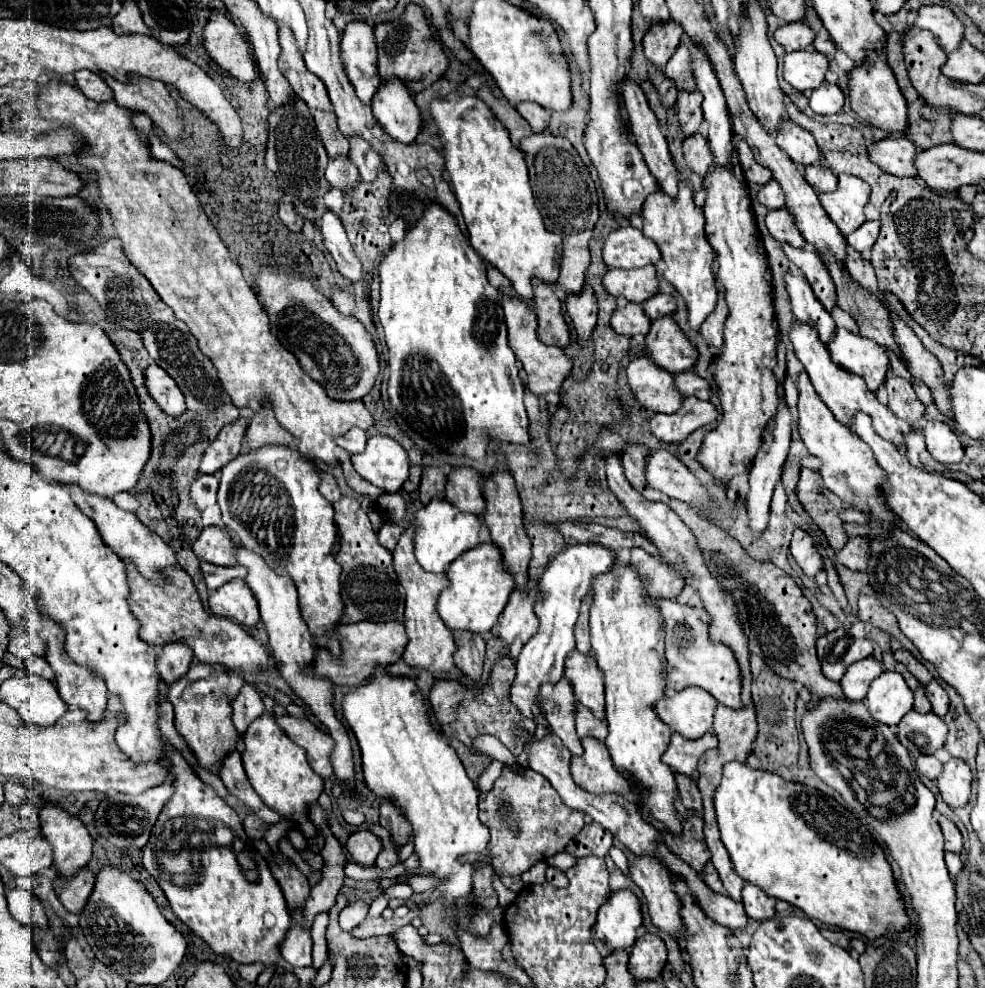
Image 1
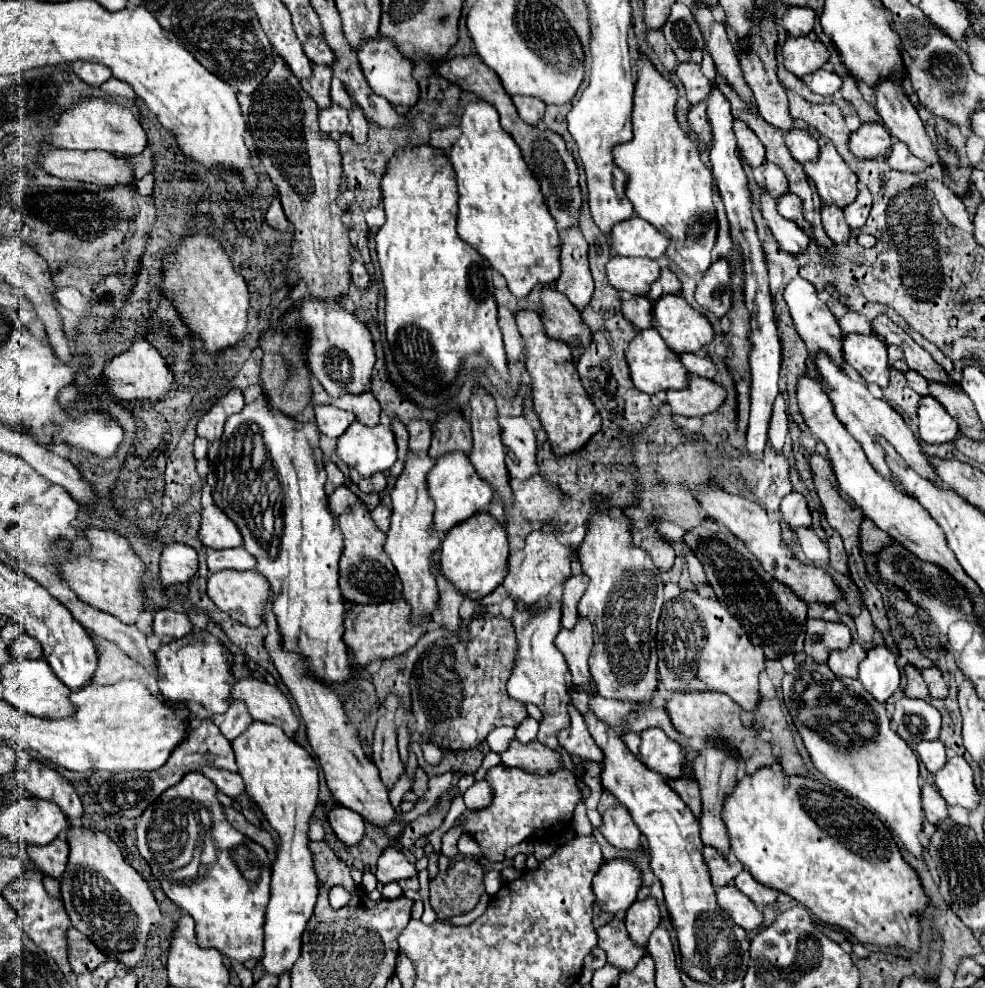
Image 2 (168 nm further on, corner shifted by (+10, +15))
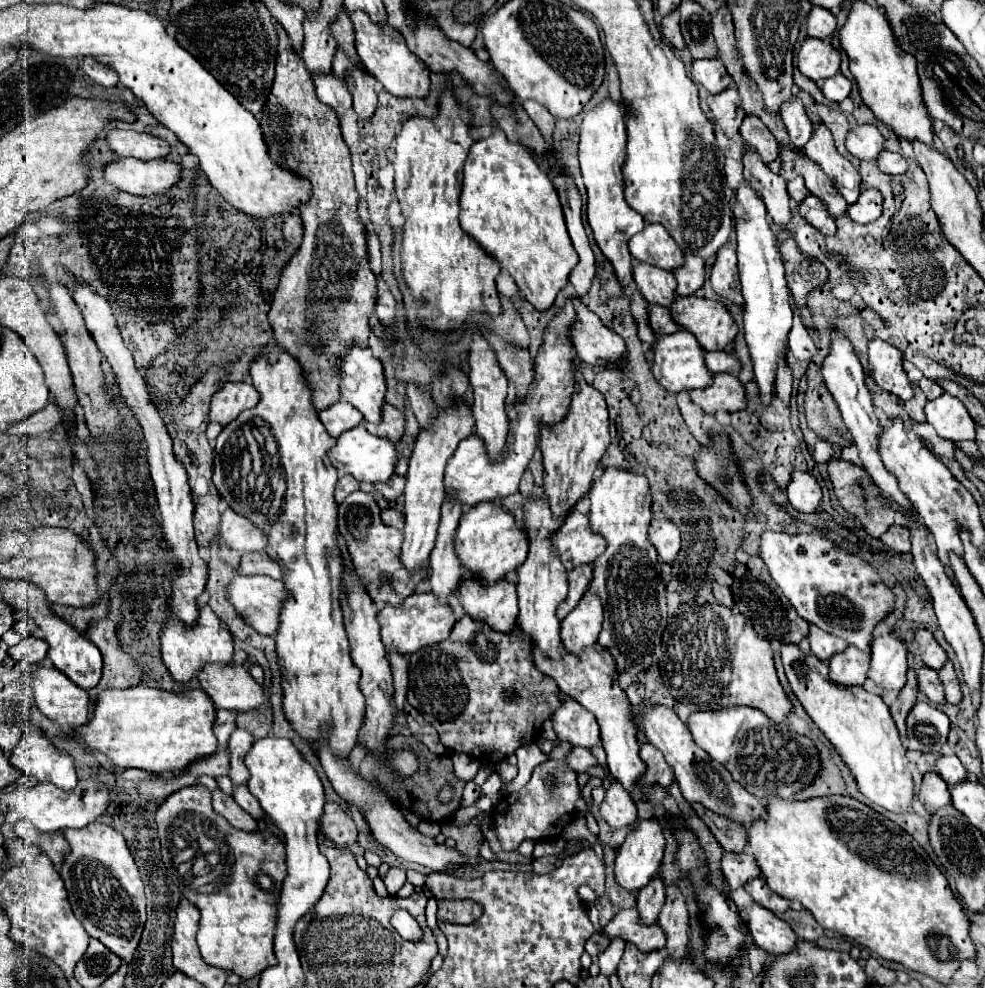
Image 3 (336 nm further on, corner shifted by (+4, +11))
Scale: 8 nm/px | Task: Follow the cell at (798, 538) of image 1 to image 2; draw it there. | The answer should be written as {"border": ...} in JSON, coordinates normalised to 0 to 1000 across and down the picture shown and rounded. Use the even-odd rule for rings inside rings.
{"border":[[[804,498],[800,500],[794,510],[792,510],[792,520],[794,520],[794,526],[798,526],[798,530],[808,536],[808,534],[822,534],[824,530],[824,524],[822,524],[822,518],[820,518],[820,512],[818,512],[818,506]]]}

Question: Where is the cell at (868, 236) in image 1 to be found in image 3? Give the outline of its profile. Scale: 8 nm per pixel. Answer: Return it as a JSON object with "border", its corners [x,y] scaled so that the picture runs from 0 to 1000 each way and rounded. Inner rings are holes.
{"border":[[[875,192],[873,200],[861,209],[861,219],[871,227],[887,225],[895,217],[895,196],[891,192]]]}

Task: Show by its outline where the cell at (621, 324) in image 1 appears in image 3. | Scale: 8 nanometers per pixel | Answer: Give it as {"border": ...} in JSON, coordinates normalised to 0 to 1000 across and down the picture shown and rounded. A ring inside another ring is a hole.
{"border":[[[664,308],[660,310],[660,328],[662,328],[662,332],[668,340],[684,338],[684,336],[690,334],[690,330],[682,324],[680,314],[672,312],[672,310],[664,310]]]}

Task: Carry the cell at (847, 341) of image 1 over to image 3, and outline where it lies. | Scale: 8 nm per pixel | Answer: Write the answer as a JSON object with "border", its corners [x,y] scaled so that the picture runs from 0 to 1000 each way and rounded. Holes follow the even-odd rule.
{"border":[[[883,344],[883,381],[893,393],[912,401],[914,405],[924,405],[928,401],[926,389],[916,372],[916,356],[897,344]]]}

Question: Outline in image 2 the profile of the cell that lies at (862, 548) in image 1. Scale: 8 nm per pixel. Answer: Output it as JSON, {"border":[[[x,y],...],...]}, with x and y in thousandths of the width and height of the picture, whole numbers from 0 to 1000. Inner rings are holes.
{"border":[[[881,524],[875,526],[875,530],[873,530],[873,557],[875,557],[875,559],[887,561],[887,559],[891,559],[897,551],[904,551],[904,549],[906,549],[906,545],[904,545],[899,538],[891,536],[885,526],[881,526]]]}

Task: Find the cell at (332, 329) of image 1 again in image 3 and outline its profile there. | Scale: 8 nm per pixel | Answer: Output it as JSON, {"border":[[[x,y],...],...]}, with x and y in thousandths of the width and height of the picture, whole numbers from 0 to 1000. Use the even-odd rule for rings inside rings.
{"border":[[[357,352],[347,366],[347,405],[370,419],[372,427],[386,429],[392,401],[390,374],[376,352]]]}

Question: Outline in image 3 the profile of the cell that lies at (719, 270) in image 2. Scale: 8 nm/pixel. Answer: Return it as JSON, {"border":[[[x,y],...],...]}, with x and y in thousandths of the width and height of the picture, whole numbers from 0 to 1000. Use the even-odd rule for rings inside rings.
{"border":[[[737,245],[735,251],[731,251],[727,259],[727,267],[721,275],[723,291],[733,300],[739,302],[747,308],[753,308],[753,296],[751,296],[751,281],[749,281],[749,271],[747,271],[747,247]]]}

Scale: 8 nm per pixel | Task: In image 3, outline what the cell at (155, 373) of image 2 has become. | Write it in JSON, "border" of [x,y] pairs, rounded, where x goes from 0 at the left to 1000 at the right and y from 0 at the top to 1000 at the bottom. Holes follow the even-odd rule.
{"border":[[[51,407],[45,415],[28,421],[26,425],[12,429],[6,433],[6,439],[12,441],[39,441],[43,437],[51,437],[57,429],[63,427],[63,417],[57,413],[55,407]]]}

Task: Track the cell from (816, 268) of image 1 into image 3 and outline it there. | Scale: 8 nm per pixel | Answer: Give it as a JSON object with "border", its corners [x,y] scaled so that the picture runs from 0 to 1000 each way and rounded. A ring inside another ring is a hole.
{"border":[[[757,146],[753,154],[753,164],[755,164],[755,180],[763,186],[763,192],[768,192],[768,196],[774,198],[786,227],[798,231],[802,225],[802,198],[798,192],[798,182],[786,176],[780,170],[780,166],[772,162],[770,154],[759,150]]]}

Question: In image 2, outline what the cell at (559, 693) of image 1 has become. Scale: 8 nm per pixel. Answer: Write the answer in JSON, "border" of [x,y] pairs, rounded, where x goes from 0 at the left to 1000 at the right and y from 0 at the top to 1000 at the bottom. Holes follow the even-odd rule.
{"border":[[[572,591],[564,593],[556,601],[556,607],[560,609],[560,615],[556,619],[548,619],[546,623],[538,623],[540,615],[532,615],[530,611],[524,613],[522,621],[522,636],[526,644],[526,658],[528,668],[524,670],[520,684],[516,686],[516,702],[528,711],[540,711],[548,717],[550,729],[544,749],[548,753],[554,753],[556,757],[569,759],[566,755],[566,741],[577,737],[577,713],[581,709],[579,704],[579,690],[577,690],[577,672],[569,658],[564,656],[562,648],[564,640],[570,637],[570,607],[572,602]]]}

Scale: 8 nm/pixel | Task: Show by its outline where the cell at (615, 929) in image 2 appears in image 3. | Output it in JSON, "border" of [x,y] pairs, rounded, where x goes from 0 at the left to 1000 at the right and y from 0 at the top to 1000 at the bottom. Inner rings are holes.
{"border":[[[646,919],[640,921],[629,921],[615,939],[611,939],[613,945],[617,945],[619,949],[629,947],[634,953],[642,953],[646,955],[652,964],[660,964],[660,962],[674,962],[674,941],[670,939],[670,935],[662,935],[656,937],[650,931],[650,925],[646,923]]]}

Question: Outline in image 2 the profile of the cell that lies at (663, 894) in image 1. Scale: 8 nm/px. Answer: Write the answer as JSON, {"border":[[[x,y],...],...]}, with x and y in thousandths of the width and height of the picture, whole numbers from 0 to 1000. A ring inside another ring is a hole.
{"border":[[[634,816],[615,820],[611,830],[613,834],[609,842],[623,858],[634,860],[638,864],[646,864],[650,860],[650,840]]]}

